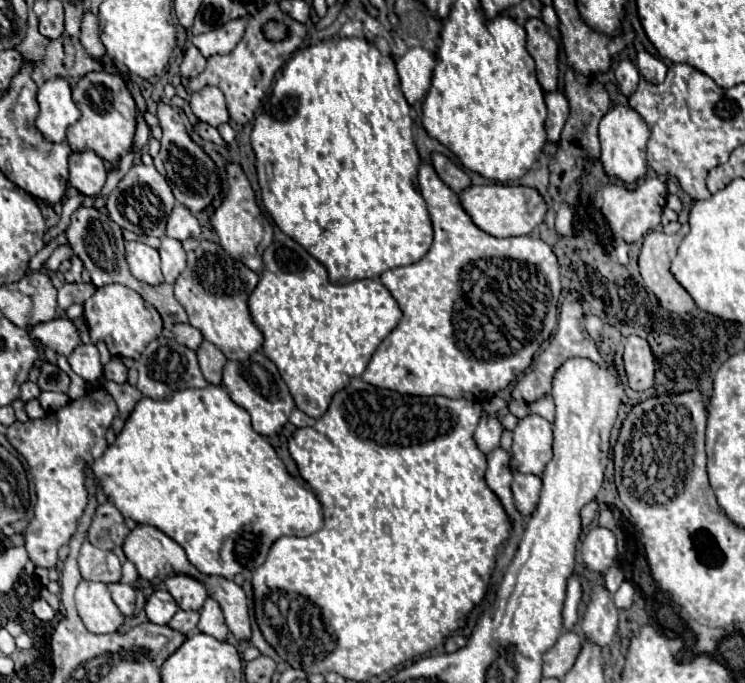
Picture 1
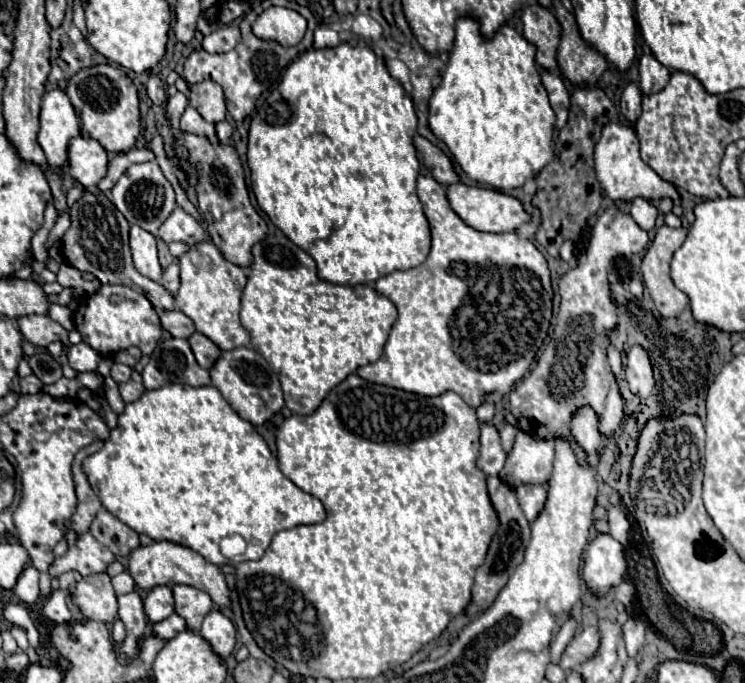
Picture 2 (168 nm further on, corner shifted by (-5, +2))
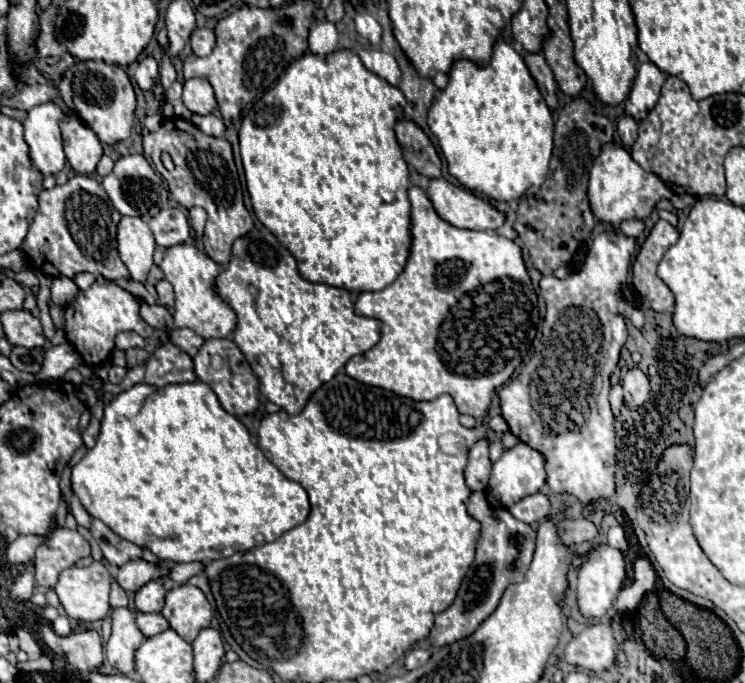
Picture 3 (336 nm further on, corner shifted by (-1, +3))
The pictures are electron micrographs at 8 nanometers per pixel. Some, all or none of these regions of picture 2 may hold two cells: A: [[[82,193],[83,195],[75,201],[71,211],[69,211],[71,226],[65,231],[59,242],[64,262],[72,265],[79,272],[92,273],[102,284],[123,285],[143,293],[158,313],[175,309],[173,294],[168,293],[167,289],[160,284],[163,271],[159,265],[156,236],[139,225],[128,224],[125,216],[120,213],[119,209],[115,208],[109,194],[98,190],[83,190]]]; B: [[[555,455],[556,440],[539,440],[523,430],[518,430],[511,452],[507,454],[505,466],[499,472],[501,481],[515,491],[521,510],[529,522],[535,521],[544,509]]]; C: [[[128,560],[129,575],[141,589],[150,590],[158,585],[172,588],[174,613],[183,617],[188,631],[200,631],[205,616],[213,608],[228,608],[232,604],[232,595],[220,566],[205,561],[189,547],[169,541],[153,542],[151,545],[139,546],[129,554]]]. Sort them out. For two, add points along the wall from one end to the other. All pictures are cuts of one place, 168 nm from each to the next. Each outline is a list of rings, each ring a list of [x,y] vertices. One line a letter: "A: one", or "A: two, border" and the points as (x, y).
A: two, border (130, 225), (128, 245), (134, 266), (143, 275), (159, 282)
B: two, border (546, 486), (529, 483), (520, 484), (513, 489)
C: two, border (171, 587), (181, 583), (199, 588), (217, 606)

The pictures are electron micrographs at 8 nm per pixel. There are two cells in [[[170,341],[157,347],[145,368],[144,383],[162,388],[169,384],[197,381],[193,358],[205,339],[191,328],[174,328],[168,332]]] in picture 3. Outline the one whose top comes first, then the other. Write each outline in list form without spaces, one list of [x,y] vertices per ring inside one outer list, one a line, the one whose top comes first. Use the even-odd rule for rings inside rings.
[[[174,328],[168,334],[170,335],[171,343],[179,346],[183,352],[187,352],[191,359],[197,356],[200,348],[205,343],[205,339],[202,336],[198,336],[191,328]]]
[[[171,341],[157,347],[146,366],[144,383],[150,386],[162,388],[169,384],[196,382],[198,379],[191,356]]]

